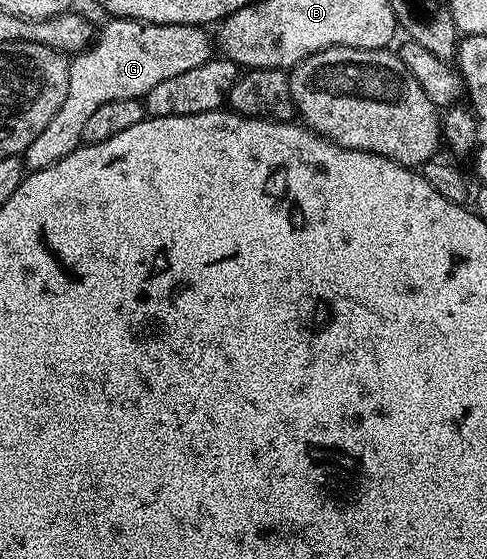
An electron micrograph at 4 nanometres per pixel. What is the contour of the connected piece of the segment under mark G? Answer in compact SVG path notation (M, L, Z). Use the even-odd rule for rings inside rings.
M115 18L109 19L103 30L97 31L96 37L91 41L85 50L73 55L70 58L70 75L68 76L68 96L64 100L64 104L60 104L60 112L56 112L56 116L52 116L52 121L48 124L48 128L44 128L44 132L40 132L40 136L36 136L36 140L32 140L32 144L26 150L24 162L30 170L39 170L45 166L56 164L56 160L60 160L64 156L68 156L72 151L80 145L83 145L82 133L84 132L84 124L90 117L92 112L96 112L96 108L100 108L100 104L108 104L108 100L128 100L136 98L145 99L148 92L152 92L152 88L156 88L156 84L160 84L160 80L169 80L171 76L180 76L180 72L188 72L188 68L200 68L200 64L209 62L216 54L216 42L212 37L209 29L200 26L185 26L184 24L156 24L155 22L139 22L137 18Z

